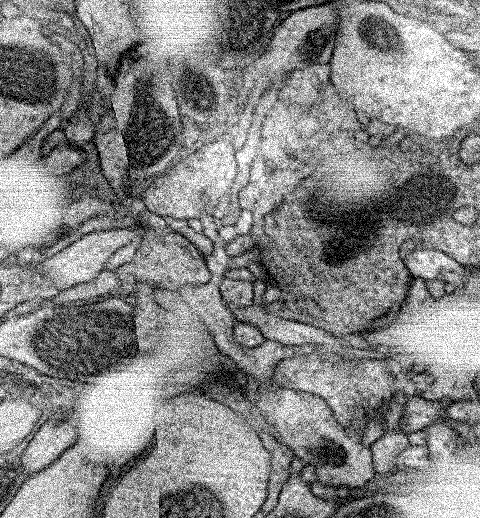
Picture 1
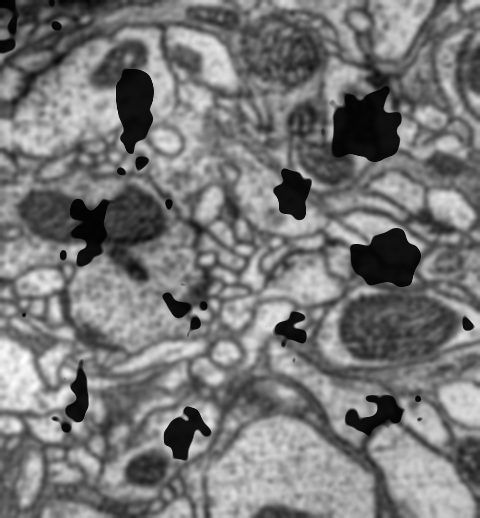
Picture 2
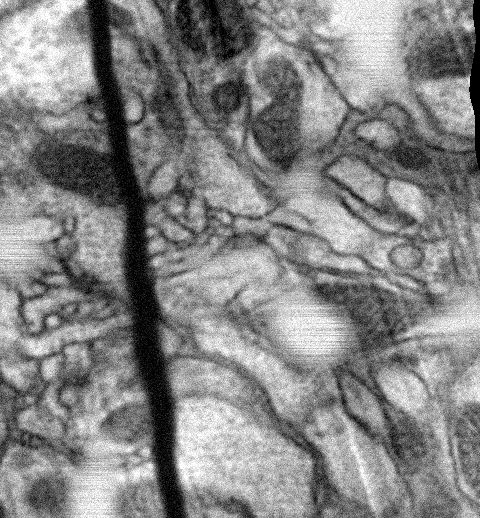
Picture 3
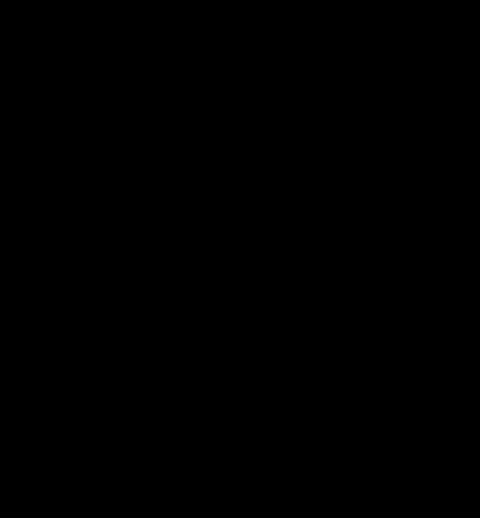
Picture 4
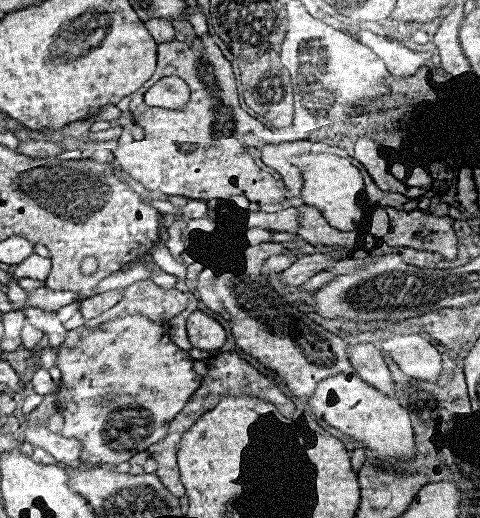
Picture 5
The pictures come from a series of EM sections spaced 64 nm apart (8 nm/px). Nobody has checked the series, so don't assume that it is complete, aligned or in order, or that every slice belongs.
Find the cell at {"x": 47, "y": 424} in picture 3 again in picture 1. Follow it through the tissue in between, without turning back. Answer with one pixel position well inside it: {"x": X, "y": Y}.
{"x": 419, "y": 458}

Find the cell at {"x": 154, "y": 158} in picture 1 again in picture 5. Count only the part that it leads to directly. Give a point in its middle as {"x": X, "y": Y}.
{"x": 330, "y": 72}

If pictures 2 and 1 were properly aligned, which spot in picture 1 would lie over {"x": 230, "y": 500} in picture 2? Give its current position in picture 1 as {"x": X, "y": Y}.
{"x": 242, "y": 483}

